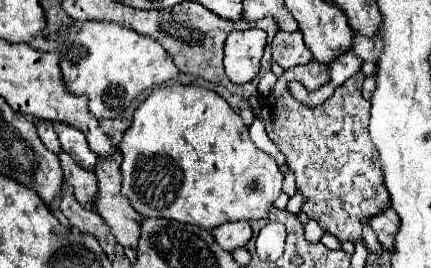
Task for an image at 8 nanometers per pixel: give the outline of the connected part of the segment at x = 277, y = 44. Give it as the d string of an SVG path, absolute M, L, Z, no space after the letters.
M280 31L272 41L272 59L280 67L290 69L290 67L304 65L304 63L312 61L312 53L304 45L300 31L296 31L296 33Z

